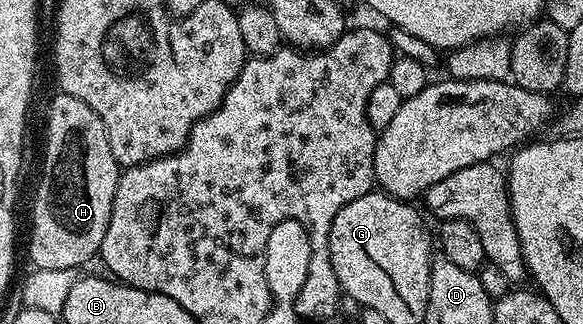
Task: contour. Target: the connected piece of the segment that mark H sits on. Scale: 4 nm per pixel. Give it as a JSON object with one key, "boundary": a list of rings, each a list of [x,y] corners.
{"boundary":[[[55,93],[51,99],[51,104],[47,107],[47,148],[43,151],[43,176],[39,179],[39,188],[35,191],[35,204],[31,207],[31,244],[28,245],[27,251],[31,254],[31,267],[35,269],[49,269],[56,271],[57,269],[65,269],[74,272],[75,267],[79,267],[82,263],[93,260],[99,254],[99,246],[105,237],[105,229],[109,229],[109,217],[113,209],[113,197],[117,193],[117,181],[121,174],[119,162],[113,157],[113,149],[109,149],[109,137],[105,133],[105,125],[103,119],[97,117],[97,113],[93,113],[93,109],[89,109],[89,105],[85,105],[85,101],[81,101],[72,95]]]}

